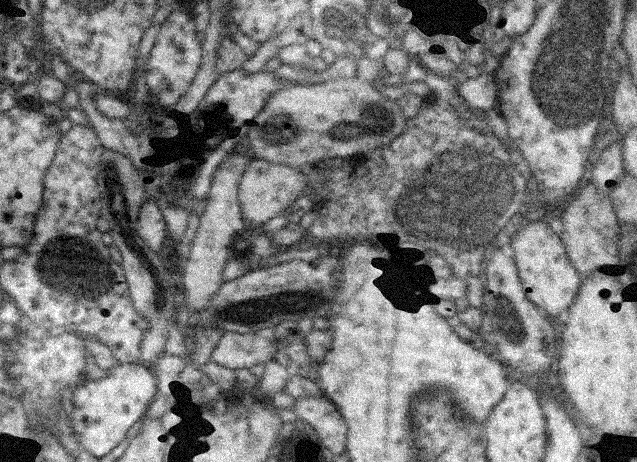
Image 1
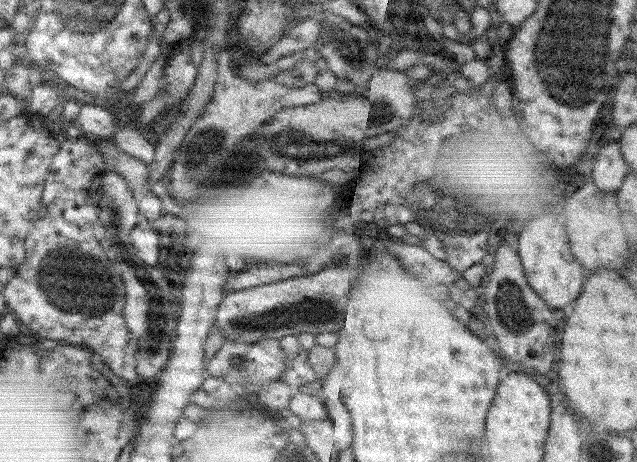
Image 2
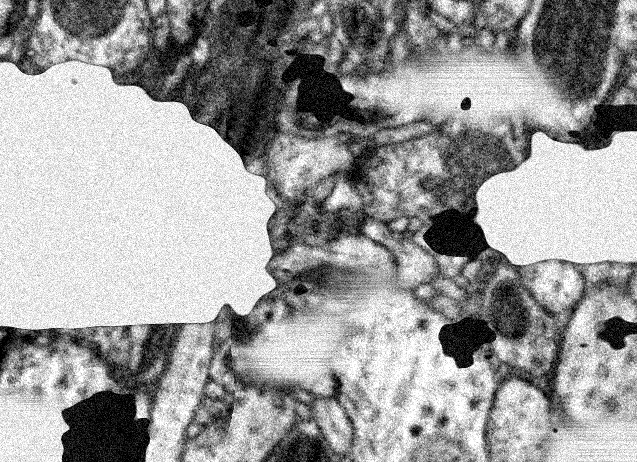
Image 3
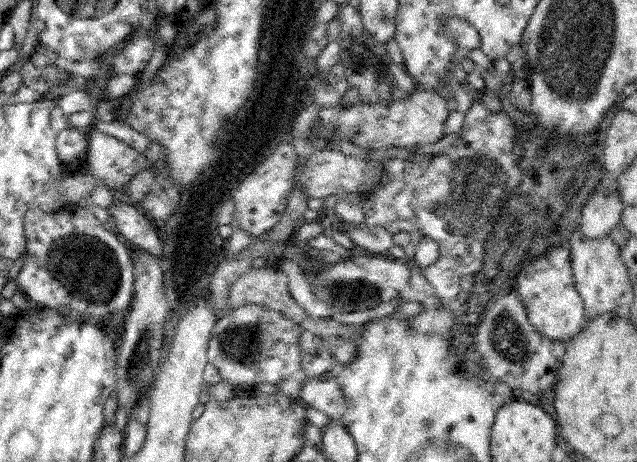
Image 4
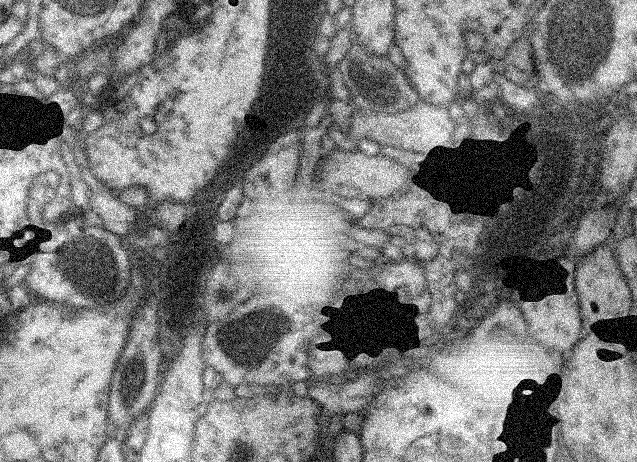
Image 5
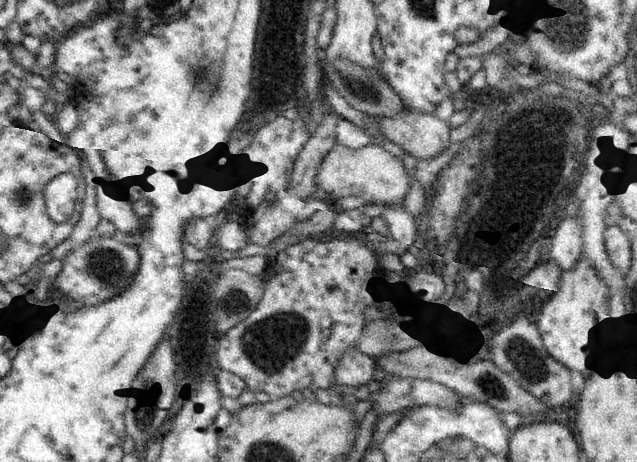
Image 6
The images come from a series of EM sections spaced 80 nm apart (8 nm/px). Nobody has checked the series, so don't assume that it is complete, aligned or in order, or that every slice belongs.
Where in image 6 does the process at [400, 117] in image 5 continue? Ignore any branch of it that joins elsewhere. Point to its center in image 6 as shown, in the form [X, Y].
[425, 136]

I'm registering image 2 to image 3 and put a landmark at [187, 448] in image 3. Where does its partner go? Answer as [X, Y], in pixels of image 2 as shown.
[185, 446]

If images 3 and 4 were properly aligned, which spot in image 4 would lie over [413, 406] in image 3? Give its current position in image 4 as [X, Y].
[413, 423]

